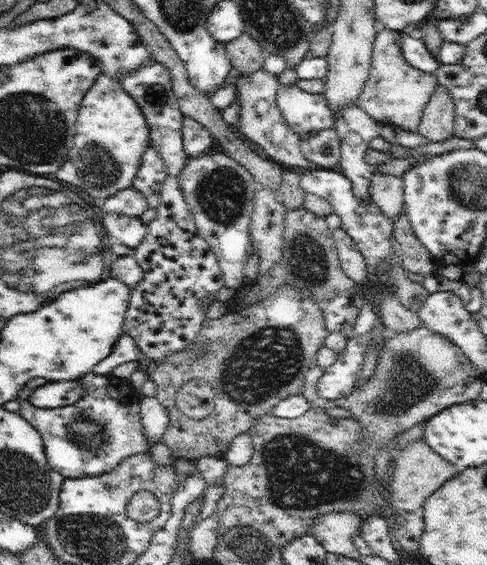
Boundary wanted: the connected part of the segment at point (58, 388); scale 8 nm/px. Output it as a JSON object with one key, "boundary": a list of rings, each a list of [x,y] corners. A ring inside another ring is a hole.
{"boundary":[[[78,379],[69,381],[47,381],[33,390],[29,401],[40,408],[59,408],[73,405],[83,395],[83,386]]]}

